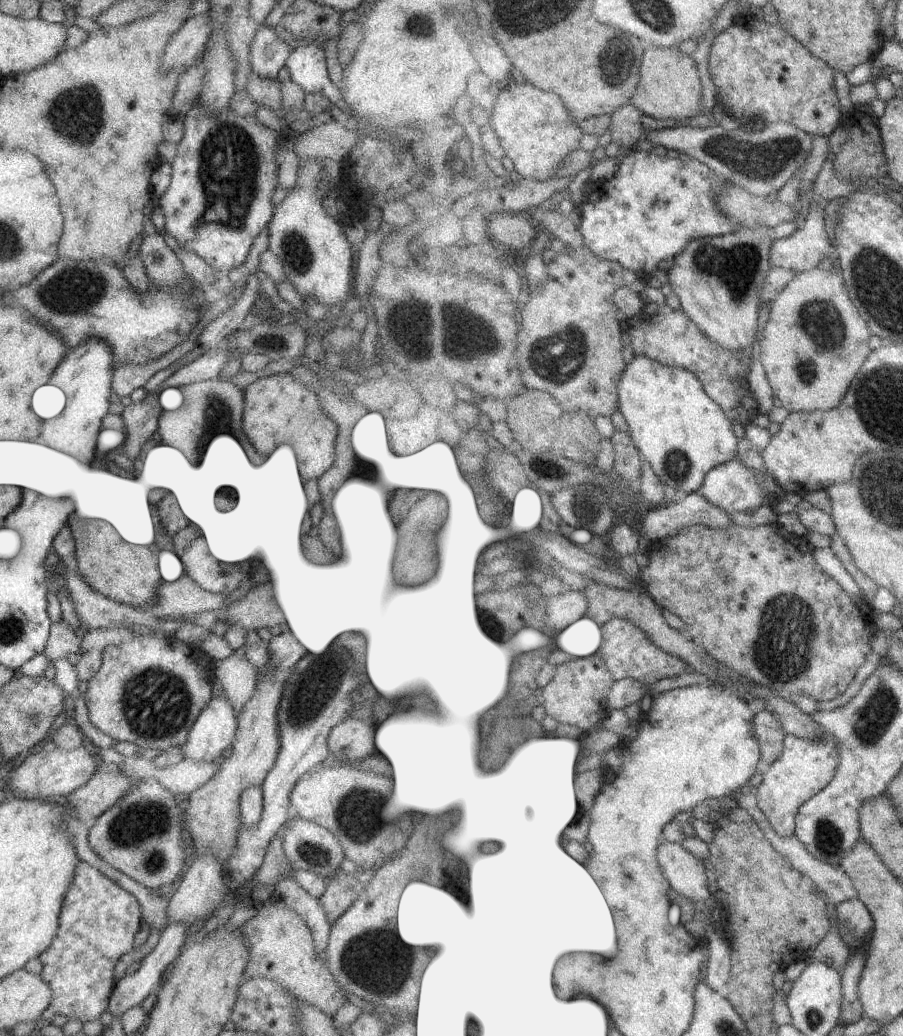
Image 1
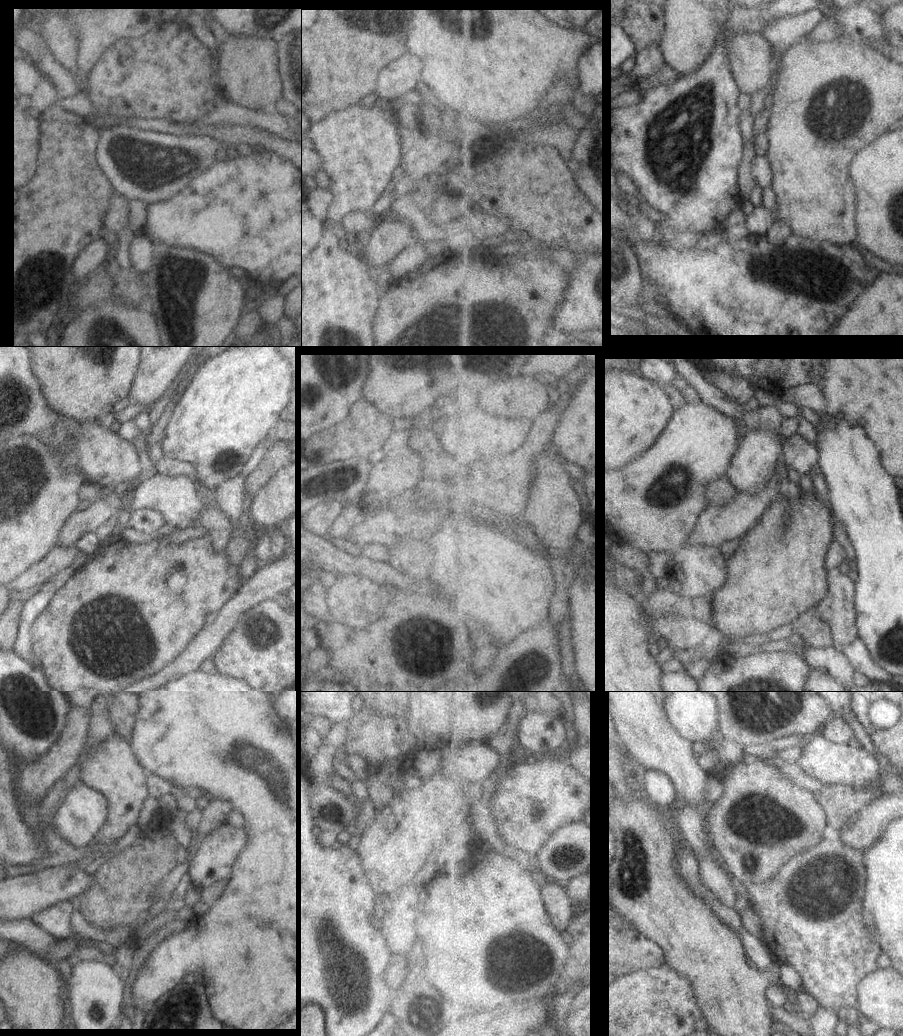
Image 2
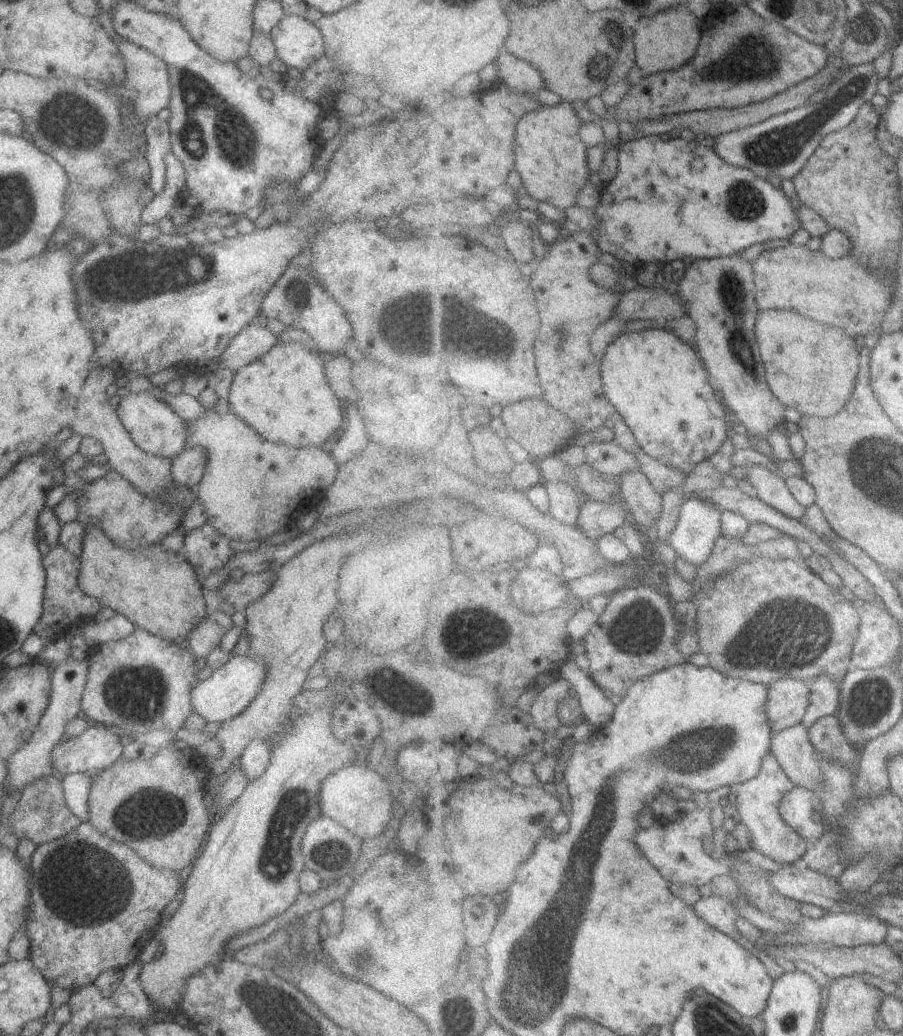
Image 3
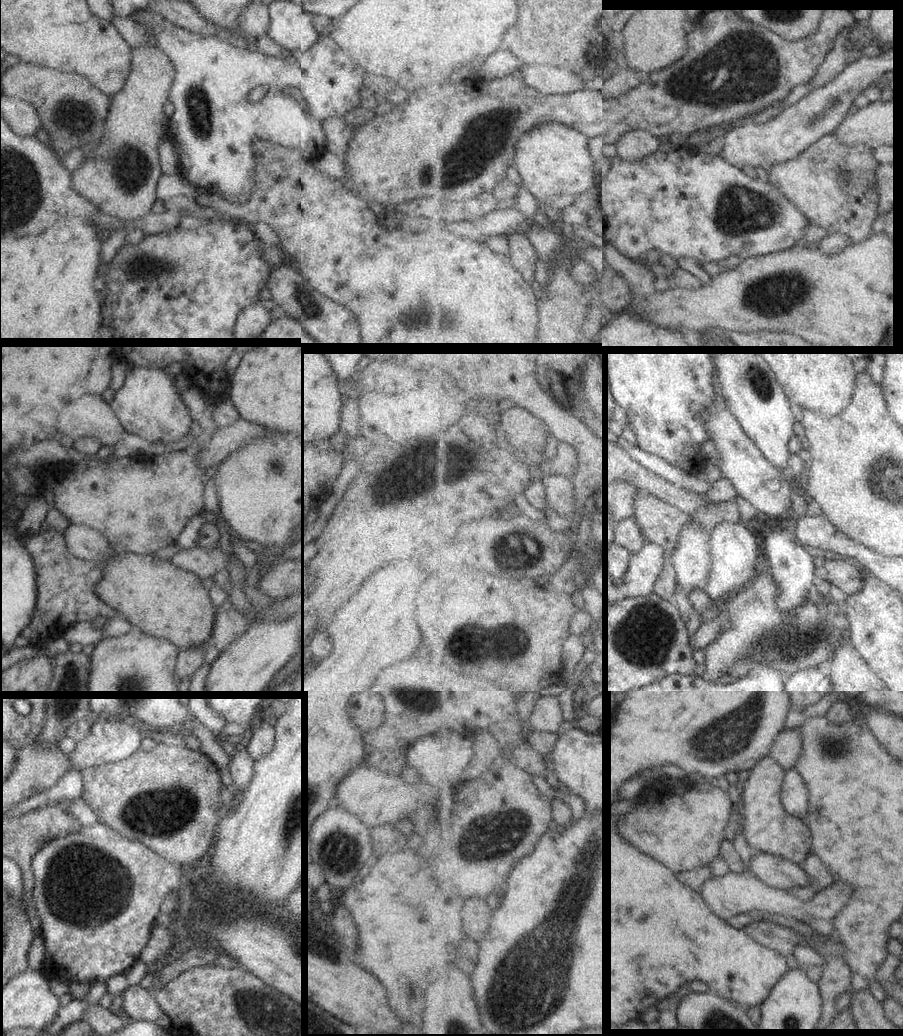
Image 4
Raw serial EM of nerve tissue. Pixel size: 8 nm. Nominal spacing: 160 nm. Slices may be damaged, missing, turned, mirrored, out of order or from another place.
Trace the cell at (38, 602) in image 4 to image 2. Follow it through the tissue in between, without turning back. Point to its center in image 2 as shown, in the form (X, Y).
(837, 609)

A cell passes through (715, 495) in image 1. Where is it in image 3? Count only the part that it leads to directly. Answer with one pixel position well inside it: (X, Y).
(700, 523)

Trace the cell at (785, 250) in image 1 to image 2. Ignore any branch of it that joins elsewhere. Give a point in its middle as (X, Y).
(91, 258)

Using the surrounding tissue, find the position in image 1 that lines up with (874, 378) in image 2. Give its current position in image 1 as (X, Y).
(30, 365)

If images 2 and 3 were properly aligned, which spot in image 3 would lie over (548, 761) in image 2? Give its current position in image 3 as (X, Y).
(342, 761)

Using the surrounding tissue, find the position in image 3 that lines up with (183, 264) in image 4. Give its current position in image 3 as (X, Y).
(183, 272)

